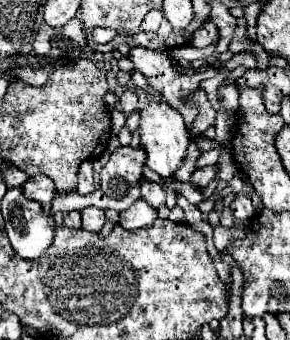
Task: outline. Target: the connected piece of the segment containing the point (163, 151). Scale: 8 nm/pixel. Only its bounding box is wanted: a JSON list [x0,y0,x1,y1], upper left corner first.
[138,101,190,179]

